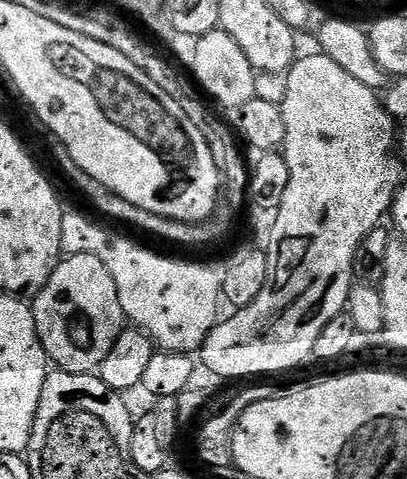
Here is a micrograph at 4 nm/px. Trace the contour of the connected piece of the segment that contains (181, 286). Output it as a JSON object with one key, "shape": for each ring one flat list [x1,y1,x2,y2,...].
{"shape":[[64,212,61,243,64,254,92,253,109,267,109,275,113,275,113,283,117,283,124,318,134,328,143,330,162,352,191,355,202,350,207,334,221,317,221,286,216,270,195,261,174,261,151,249,142,249,129,238,118,237,94,225,83,213]]}

